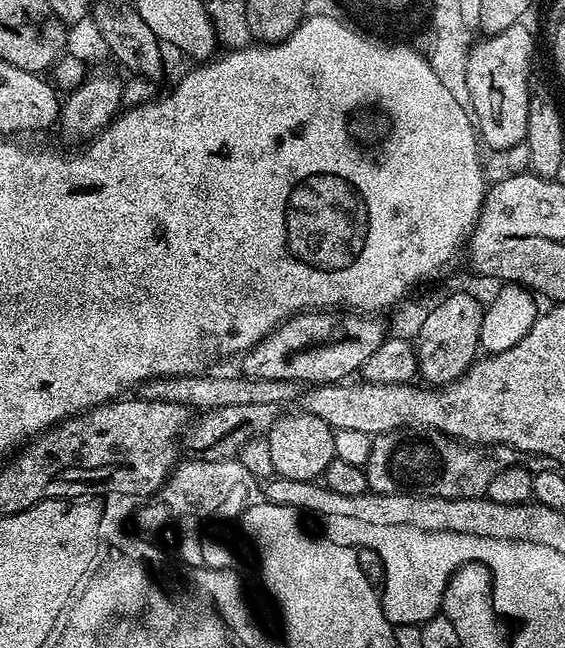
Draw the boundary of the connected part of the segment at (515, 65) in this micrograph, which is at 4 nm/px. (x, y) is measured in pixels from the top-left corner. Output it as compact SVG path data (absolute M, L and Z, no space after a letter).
M520 24L510 26L510 30L502 30L492 35L485 35L485 40L477 39L469 50L466 62L466 86L472 95L472 112L478 125L478 136L485 145L504 152L515 144L523 145L526 140L526 118L528 103L532 97L528 79L532 76L532 51L536 44L532 41L534 32Z

